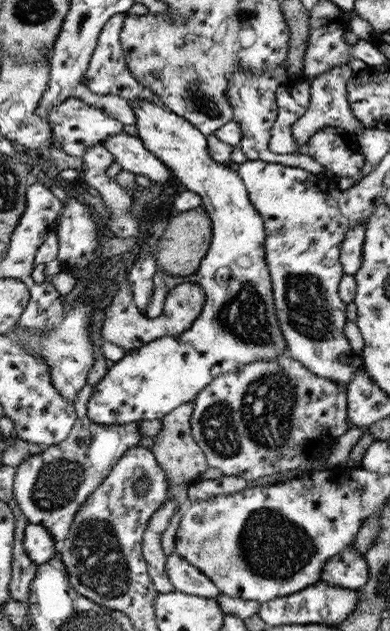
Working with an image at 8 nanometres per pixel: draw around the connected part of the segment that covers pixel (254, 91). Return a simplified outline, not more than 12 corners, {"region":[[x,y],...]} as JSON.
{"region":[[237,66],[226,94],[248,160],[301,167],[329,180],[307,154],[273,153],[276,89],[288,80]]}

